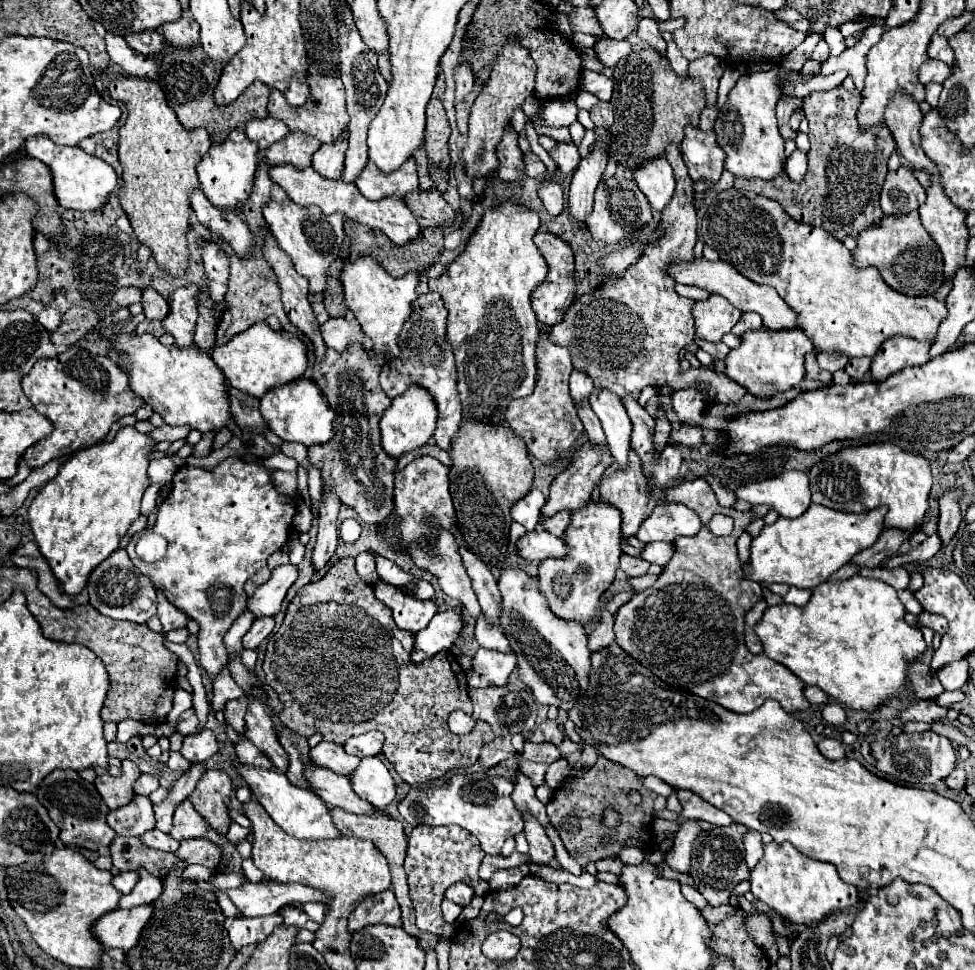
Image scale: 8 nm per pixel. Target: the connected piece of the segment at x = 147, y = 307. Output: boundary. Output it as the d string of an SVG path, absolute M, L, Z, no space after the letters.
M154 288L142 290L142 308L148 320L162 320L168 314L168 302Z

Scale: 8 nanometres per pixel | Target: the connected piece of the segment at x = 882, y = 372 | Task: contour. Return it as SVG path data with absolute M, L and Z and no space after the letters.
M890 338L888 342L884 342L884 346L880 346L876 358L872 358L870 372L876 380L886 380L888 376L906 368L908 364L926 364L930 360L928 350L930 344L916 342L916 338Z

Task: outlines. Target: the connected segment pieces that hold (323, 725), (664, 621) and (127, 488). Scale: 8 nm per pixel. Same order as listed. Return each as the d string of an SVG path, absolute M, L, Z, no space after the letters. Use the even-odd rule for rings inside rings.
M342 558L338 560L328 572L324 578L316 580L316 582L310 582L306 584L296 596L294 600L290 602L288 610L286 610L286 616L284 616L284 622L280 626L280 630L274 634L274 638L268 640L268 648L266 648L266 656L264 656L264 672L266 672L266 682L274 688L274 692L278 694L280 702L284 704L284 710L278 714L282 724L286 724L290 730L294 730L296 734L302 734L302 736L312 736L316 732L320 732L324 736L324 740L330 740L330 742L336 742L336 744L344 744L348 738L352 736L358 736L362 732L368 732L368 730L380 730L385 737L384 744L382 746L382 753L386 756L388 762L394 764L394 770L400 774L402 780L406 780L408 784L412 786L418 786L418 784L426 784L426 782L432 782L436 778L442 778L444 774L448 774L450 770L454 768L460 768L460 766L472 766L478 762L478 756L480 756L480 750L484 744L492 742L494 740L494 734L492 734L492 728L486 724L486 722L476 722L474 730L466 736L456 736L448 730L448 716L450 712L454 710L464 710L466 714L472 714L472 702L468 698L468 684L466 684L466 672L460 668L458 660L454 660L454 656L450 656L448 650L442 650L438 652L434 658L424 660L420 662L418 666L412 662L410 654L412 654L412 646L414 646L414 634L408 632L408 630L400 630L394 620L392 620L392 610L382 604L376 596L374 596L374 586L370 586L368 582L364 582L356 568L354 568L354 558Z
M704 478L678 480L678 484L674 484L672 490L666 490L666 502L684 504L686 508L694 510L702 522L708 522L712 514L726 514L734 520L734 530L726 538L716 538L706 530L706 526L702 526L700 532L690 538L676 538L674 556L664 566L658 580L650 588L636 592L630 598L630 602L626 602L616 612L616 622L614 622L616 642L632 658L636 658L642 666L650 668L664 682L688 690L706 700L712 700L732 712L752 712L758 706L762 706L766 700L780 702L780 706L790 714L796 710L810 708L810 702L804 696L804 682L796 674L792 674L784 664L778 664L762 654L752 656L744 644L744 616L762 598L762 586L744 578L736 554L736 540L756 516L764 518L770 512L770 506L752 506L750 512L734 512L730 508L722 508ZM694 560L700 560L700 564L696 566L696 570L690 570L690 562Z
M126 426L112 442L80 450L60 464L56 478L40 488L32 500L30 528L66 594L78 594L86 586L90 572L118 548L120 538L140 516L140 500L150 486L146 470L156 444L154 438Z

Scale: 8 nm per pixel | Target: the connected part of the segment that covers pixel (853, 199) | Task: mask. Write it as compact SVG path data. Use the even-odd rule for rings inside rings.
M844 86L812 92L804 98L802 110L810 124L810 150L808 150L808 172L802 182L792 182L786 172L780 172L772 180L748 180L736 178L734 186L740 190L752 190L764 198L776 200L792 214L794 220L822 226L832 232L836 240L846 236L856 238L864 228L876 224L882 218L878 194L888 174L888 158L896 148L888 126L880 124L872 130L860 130L856 120L858 106L862 102L860 90L846 90ZM832 166L832 188L828 184L828 168Z

